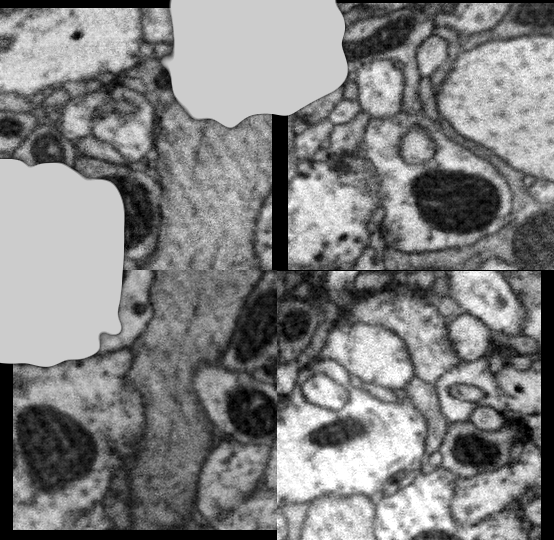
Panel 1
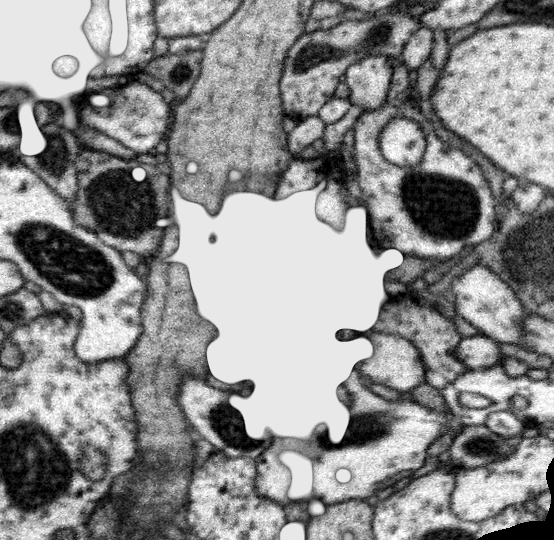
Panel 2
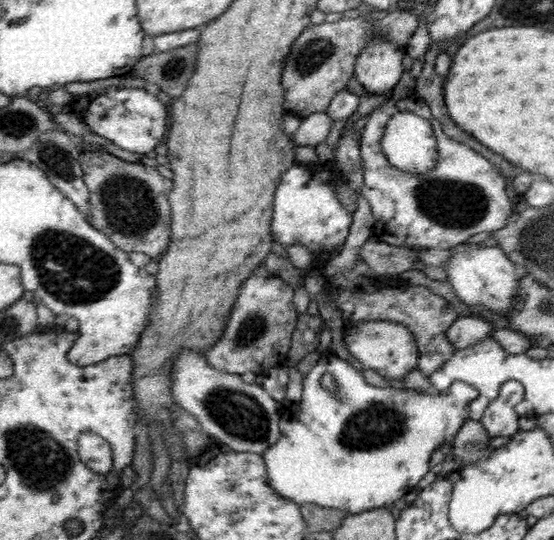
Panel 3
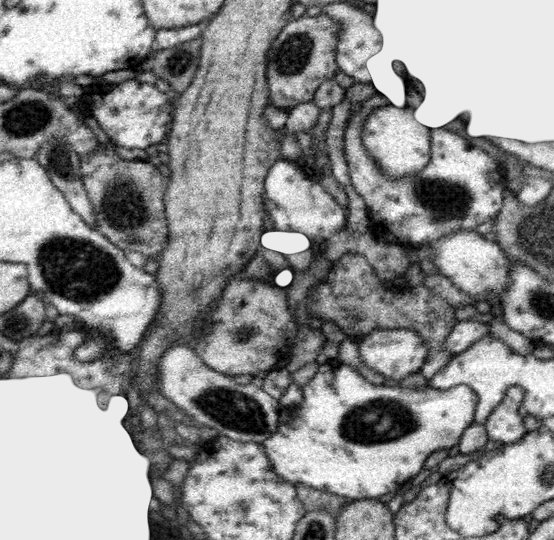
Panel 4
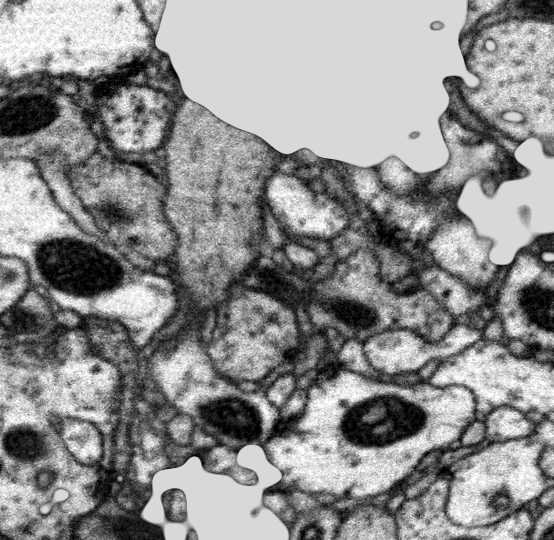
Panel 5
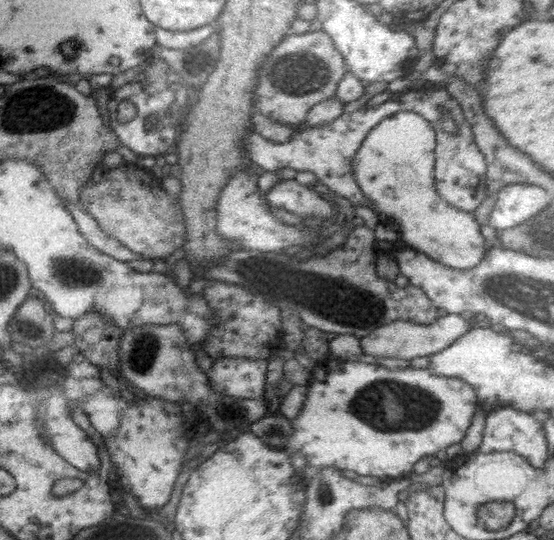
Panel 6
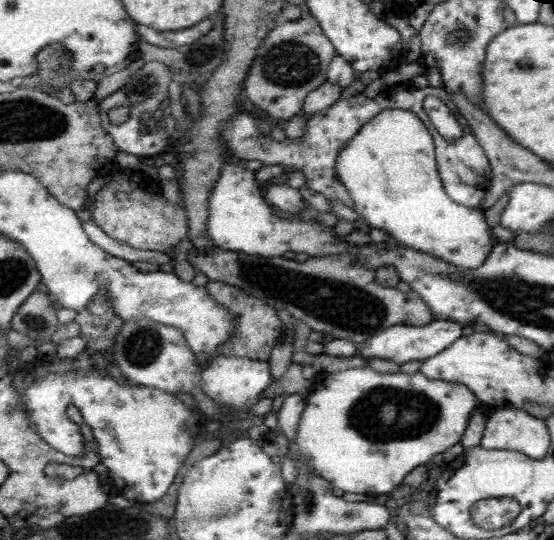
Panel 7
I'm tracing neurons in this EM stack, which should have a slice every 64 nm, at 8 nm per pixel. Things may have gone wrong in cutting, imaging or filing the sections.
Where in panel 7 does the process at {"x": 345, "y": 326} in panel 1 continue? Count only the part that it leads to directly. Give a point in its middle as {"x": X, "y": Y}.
{"x": 404, "y": 343}

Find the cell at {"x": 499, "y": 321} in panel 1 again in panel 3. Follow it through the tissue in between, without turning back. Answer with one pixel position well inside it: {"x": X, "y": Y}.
{"x": 483, "y": 278}

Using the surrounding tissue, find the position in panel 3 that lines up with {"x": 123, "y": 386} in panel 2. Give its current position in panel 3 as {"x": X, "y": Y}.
{"x": 121, "y": 383}

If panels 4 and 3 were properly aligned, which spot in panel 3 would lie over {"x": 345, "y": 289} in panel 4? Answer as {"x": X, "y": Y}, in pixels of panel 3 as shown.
{"x": 342, "y": 283}

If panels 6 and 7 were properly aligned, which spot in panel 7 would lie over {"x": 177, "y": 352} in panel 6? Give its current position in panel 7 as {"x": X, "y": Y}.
{"x": 180, "y": 352}

